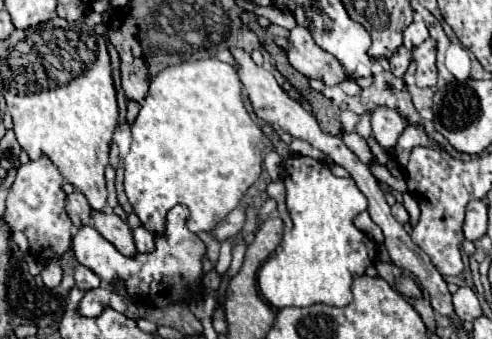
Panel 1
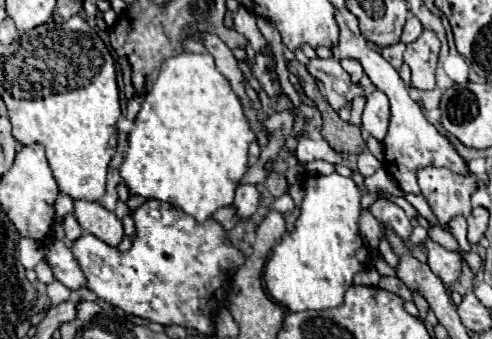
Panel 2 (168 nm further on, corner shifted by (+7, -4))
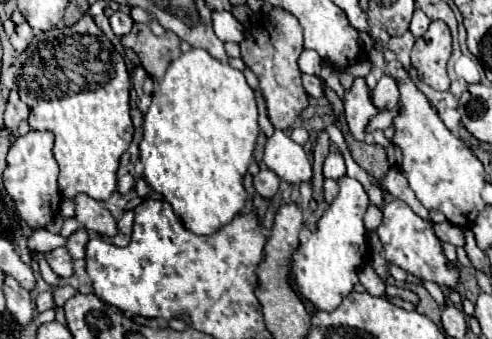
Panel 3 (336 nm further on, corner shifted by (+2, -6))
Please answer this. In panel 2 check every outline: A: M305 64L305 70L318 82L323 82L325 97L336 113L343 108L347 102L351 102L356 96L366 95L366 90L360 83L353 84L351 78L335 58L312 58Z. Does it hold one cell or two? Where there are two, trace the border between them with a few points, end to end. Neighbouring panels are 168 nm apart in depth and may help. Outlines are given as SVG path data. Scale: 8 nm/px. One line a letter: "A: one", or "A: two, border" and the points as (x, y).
A: one

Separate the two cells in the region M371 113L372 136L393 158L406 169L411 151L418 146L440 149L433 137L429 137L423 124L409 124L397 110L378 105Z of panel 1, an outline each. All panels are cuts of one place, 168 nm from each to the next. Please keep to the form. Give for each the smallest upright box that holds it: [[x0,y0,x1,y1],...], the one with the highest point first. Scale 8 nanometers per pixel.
[[371,105,407,152],[392,123,440,169]]

